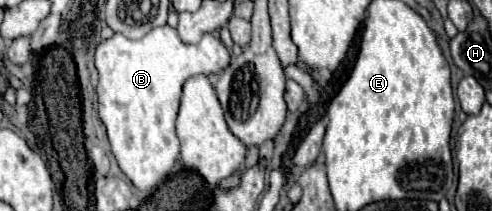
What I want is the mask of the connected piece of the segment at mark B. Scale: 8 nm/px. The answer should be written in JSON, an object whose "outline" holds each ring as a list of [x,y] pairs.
{"outline":[[[169,25],[153,29],[139,41],[115,33],[111,39],[97,45],[99,117],[107,127],[111,151],[121,171],[137,189],[159,187],[179,157],[175,119],[183,81],[193,75],[219,73],[229,63],[231,53],[217,37],[207,33],[199,43],[185,45],[179,41],[177,29]]]}

